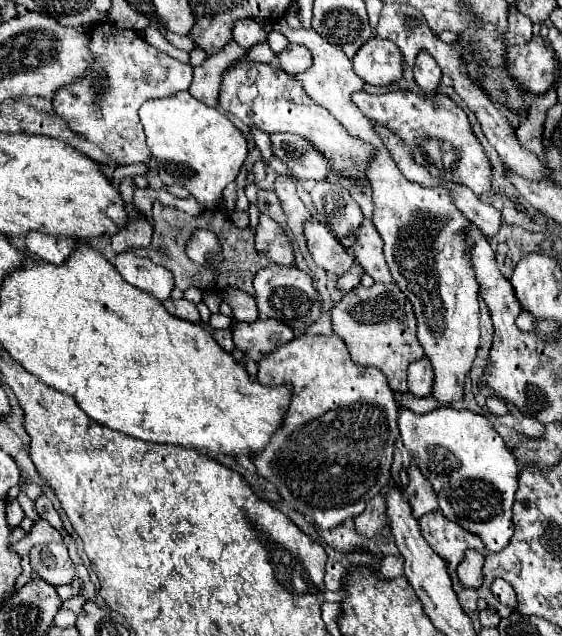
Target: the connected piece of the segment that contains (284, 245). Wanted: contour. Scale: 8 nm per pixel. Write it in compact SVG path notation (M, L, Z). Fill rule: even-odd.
M265 213L259 215L255 247L259 253L269 257L277 265L287 265L287 267L295 265L295 253L293 253L293 245L287 233L277 221L267 217Z

